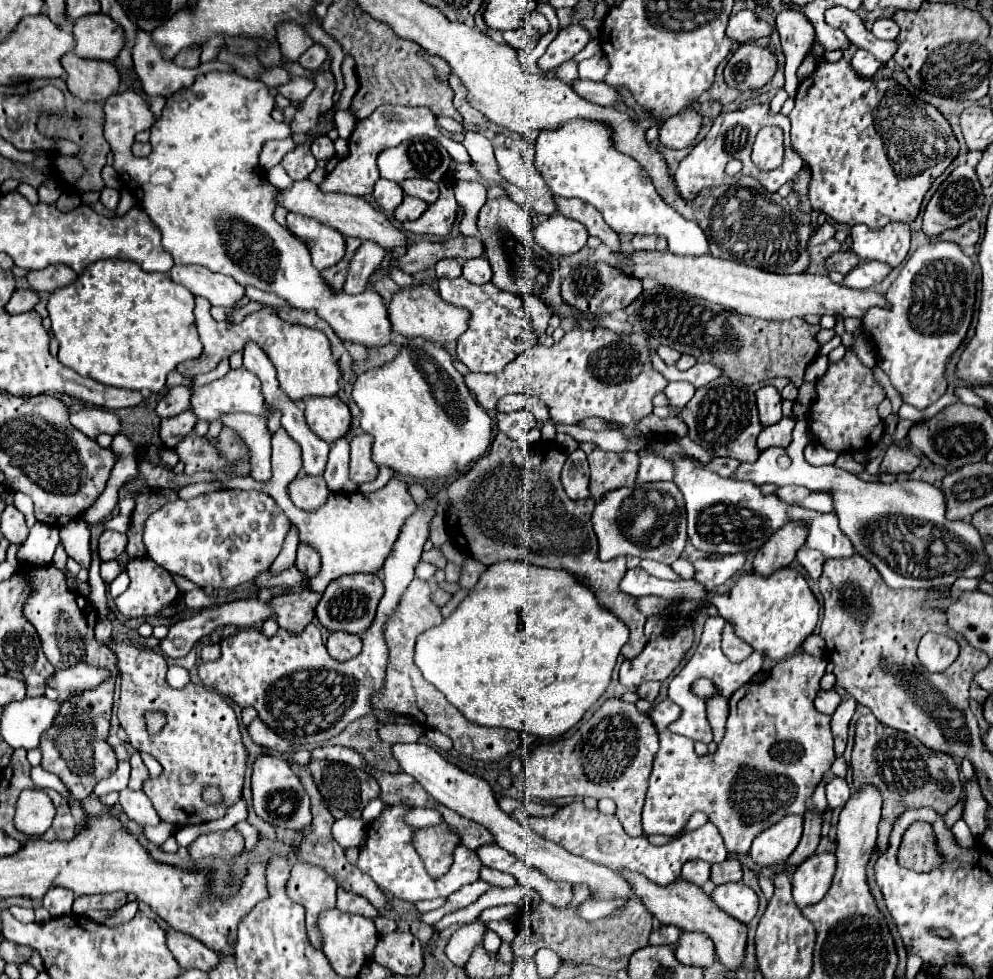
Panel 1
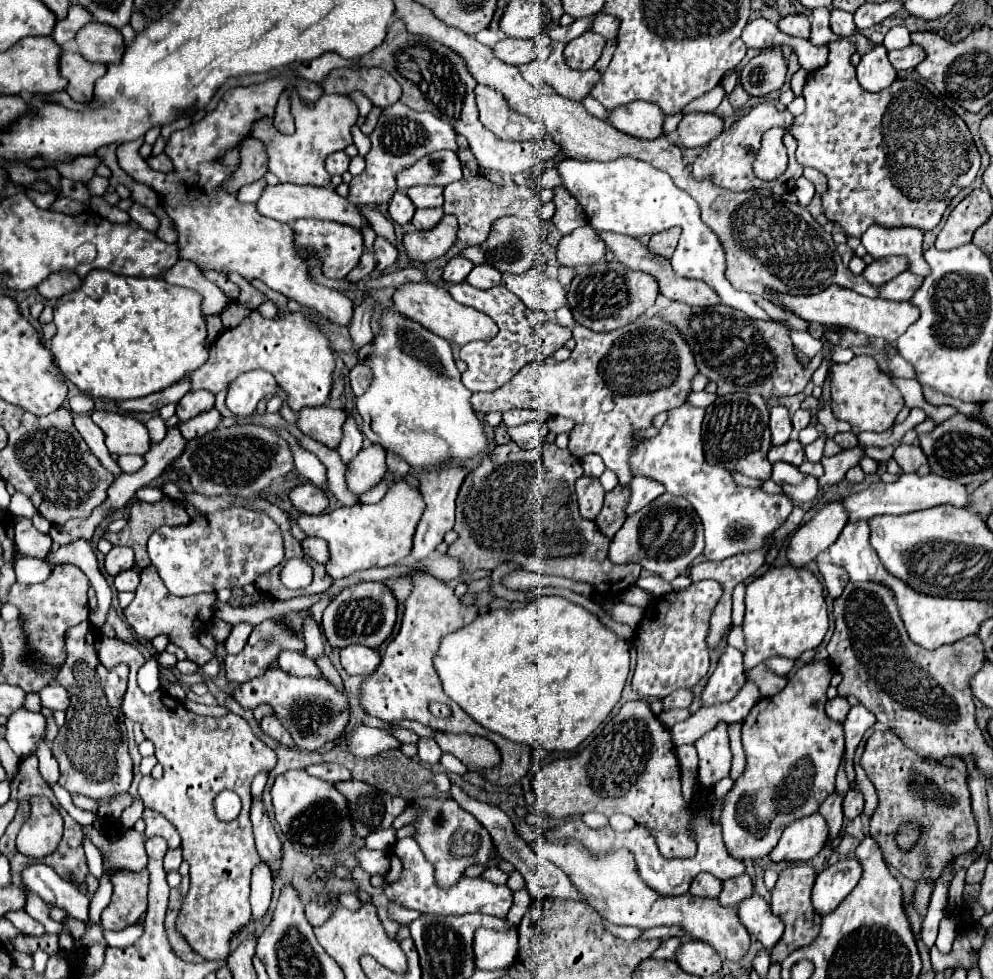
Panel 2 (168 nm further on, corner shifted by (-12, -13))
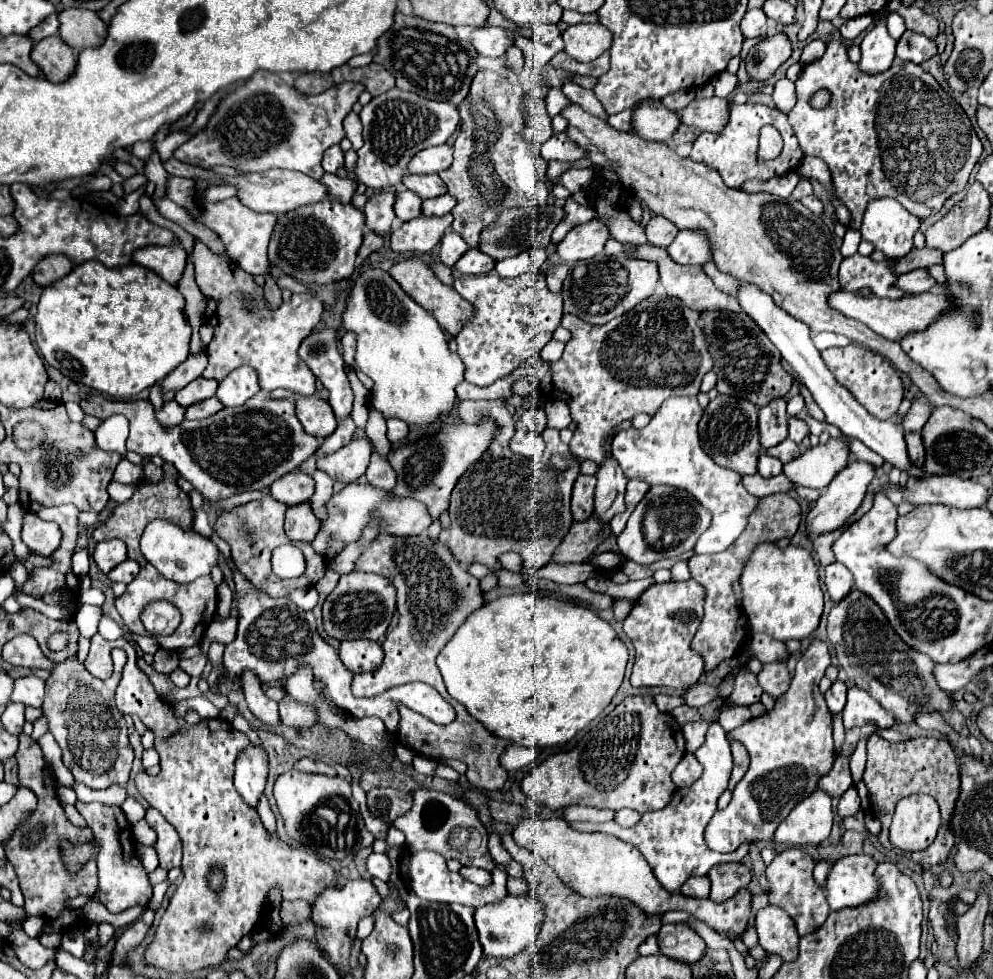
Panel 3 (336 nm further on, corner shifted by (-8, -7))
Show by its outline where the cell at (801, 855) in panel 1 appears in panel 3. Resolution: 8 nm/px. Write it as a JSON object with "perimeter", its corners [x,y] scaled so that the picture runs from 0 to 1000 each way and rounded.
{"perimeter":[[[850,771],[842,773],[836,790],[832,790],[826,796],[824,804],[830,806],[840,816],[844,816],[854,804],[858,804],[858,794],[856,794],[856,785],[854,785],[854,773],[850,773]]]}

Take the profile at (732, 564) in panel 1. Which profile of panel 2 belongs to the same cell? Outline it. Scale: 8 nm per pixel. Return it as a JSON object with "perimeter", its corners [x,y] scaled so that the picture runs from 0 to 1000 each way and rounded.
{"perimeter":[[[703,593],[689,604],[677,604],[651,620],[651,628],[640,640],[640,663],[642,677],[636,692],[636,706],[645,712],[671,712],[681,704],[699,702],[715,681],[713,673],[713,645],[715,628],[727,610],[725,596],[721,593]]]}

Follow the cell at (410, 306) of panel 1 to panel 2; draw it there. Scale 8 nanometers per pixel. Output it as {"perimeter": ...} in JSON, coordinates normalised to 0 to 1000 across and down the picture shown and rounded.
{"perimeter":[[[427,287],[425,289],[409,289],[403,295],[399,295],[397,318],[407,322],[409,326],[415,326],[415,328],[427,332],[437,342],[441,342],[453,350],[459,350],[463,354],[473,348],[479,348],[479,346],[495,346],[502,340],[499,330],[495,326],[491,326],[491,322],[487,322],[475,314],[459,309],[449,295],[439,293],[435,289],[427,289]]]}

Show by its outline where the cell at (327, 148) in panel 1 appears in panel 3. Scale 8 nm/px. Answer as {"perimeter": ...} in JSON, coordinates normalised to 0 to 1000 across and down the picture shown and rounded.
{"perimeter":[[[340,148],[332,150],[328,156],[326,156],[326,164],[324,164],[324,171],[328,177],[338,177],[342,171],[346,171],[346,156]]]}

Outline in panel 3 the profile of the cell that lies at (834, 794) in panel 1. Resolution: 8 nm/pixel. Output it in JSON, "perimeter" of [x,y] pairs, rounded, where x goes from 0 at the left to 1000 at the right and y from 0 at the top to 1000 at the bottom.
{"perimeter":[[[858,804],[850,810],[850,814],[846,814],[844,832],[846,835],[856,835],[856,832],[862,832],[864,828],[866,828],[866,814],[864,814],[862,804]]]}

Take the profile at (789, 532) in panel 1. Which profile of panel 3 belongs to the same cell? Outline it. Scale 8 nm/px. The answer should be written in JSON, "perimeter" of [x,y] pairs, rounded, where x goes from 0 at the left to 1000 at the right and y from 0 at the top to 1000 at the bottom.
{"perimeter":[[[860,469],[838,489],[838,493],[832,497],[830,506],[822,512],[820,520],[816,522],[816,526],[812,530],[812,536],[814,536],[814,542],[816,542],[818,549],[840,542],[840,540],[846,540],[850,536],[850,532],[866,518],[866,514],[872,506],[872,499],[876,495],[876,491],[880,489],[880,481],[882,481],[882,477],[878,473]]]}

